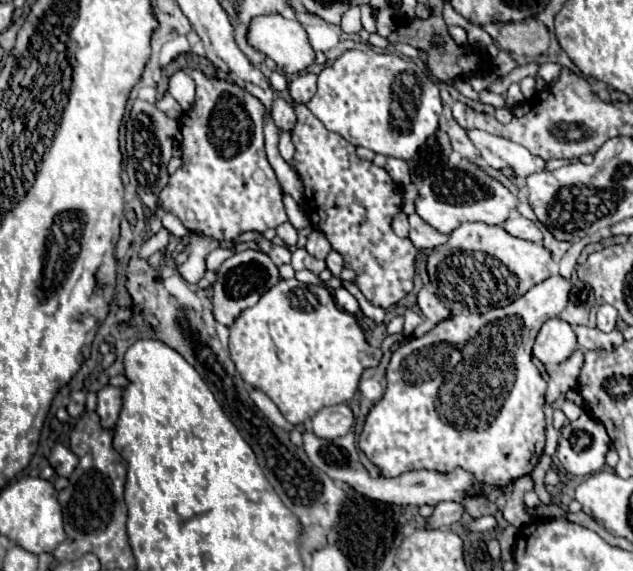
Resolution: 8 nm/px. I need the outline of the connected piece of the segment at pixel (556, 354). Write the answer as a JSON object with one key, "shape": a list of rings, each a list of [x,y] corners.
{"shape":[[[558,318],[544,322],[534,342],[534,356],[542,364],[560,364],[564,362],[576,348],[576,334],[570,324]]]}

